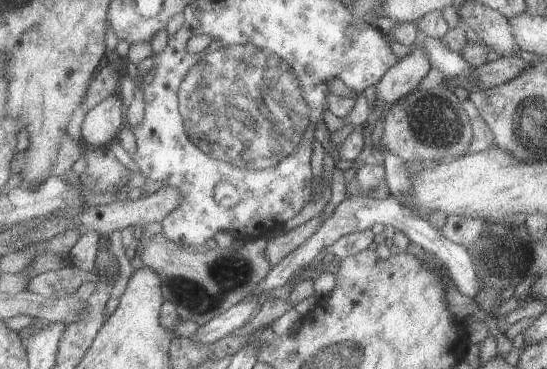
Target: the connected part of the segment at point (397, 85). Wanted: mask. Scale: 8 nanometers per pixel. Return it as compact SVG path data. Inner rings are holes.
M412 46L411 53L399 59L373 83L378 101L387 107L416 90L418 83L430 70L424 52Z

